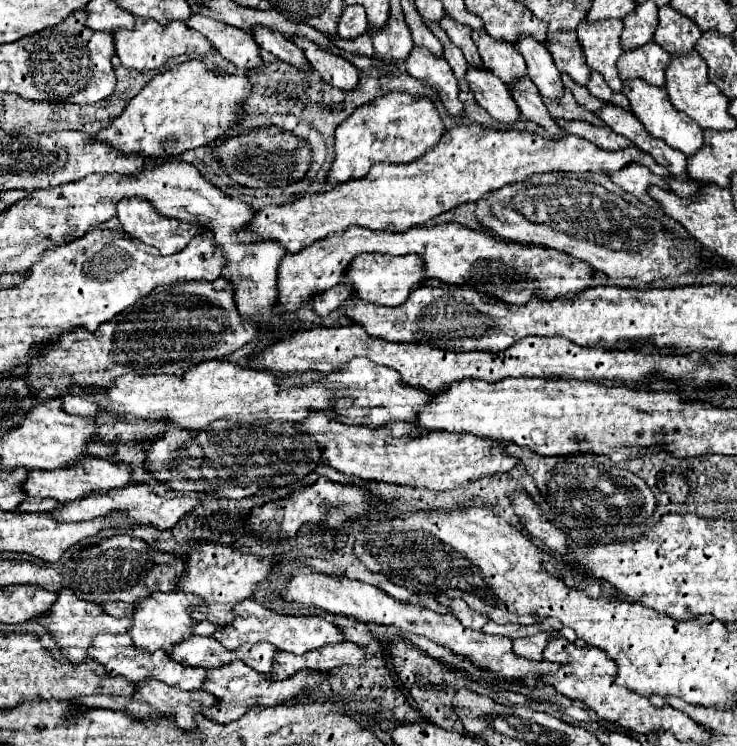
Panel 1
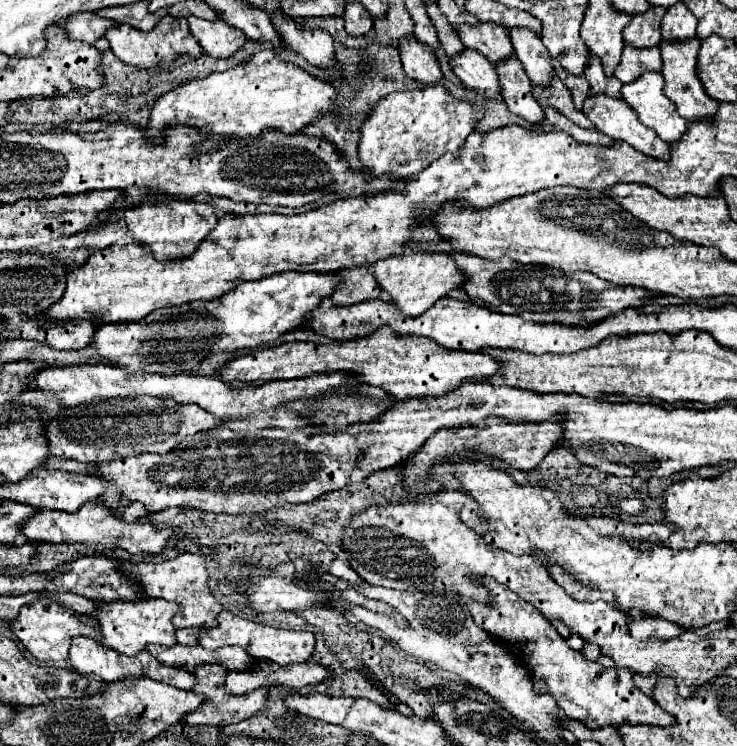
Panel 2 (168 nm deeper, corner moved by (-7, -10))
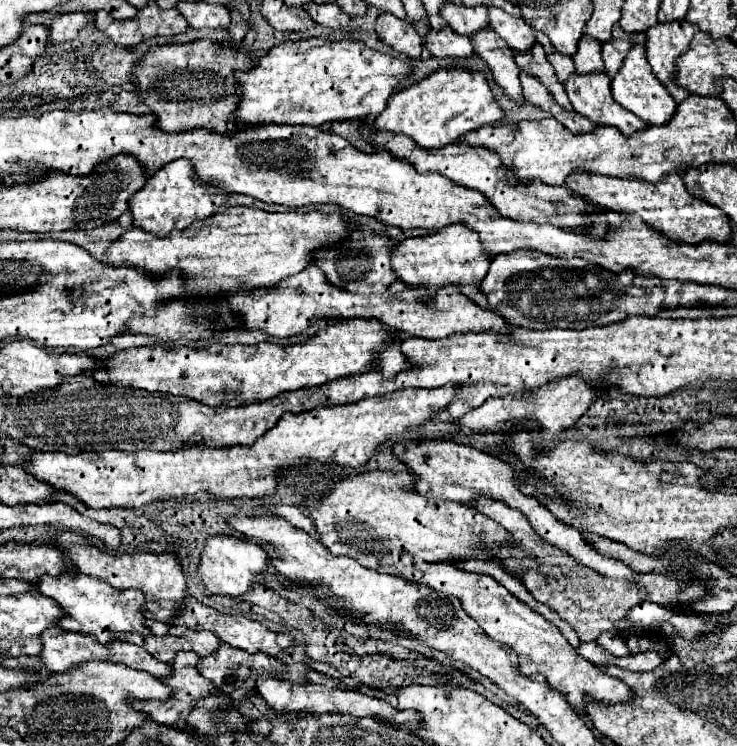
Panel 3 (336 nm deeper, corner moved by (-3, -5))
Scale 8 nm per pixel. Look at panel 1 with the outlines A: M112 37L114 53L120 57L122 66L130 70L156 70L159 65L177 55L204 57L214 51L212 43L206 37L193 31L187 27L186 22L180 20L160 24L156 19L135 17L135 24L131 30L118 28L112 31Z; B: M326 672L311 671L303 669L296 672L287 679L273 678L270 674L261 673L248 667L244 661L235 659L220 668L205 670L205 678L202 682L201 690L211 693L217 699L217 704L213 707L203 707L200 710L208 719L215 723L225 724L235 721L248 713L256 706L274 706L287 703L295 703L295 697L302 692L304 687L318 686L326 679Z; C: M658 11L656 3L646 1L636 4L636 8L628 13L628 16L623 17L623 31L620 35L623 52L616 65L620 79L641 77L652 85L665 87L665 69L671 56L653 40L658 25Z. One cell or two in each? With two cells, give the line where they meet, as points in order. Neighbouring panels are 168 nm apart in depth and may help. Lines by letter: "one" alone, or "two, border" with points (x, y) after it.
A: one
B: one
C: two, border (652, 40), (642, 46), (623, 50)

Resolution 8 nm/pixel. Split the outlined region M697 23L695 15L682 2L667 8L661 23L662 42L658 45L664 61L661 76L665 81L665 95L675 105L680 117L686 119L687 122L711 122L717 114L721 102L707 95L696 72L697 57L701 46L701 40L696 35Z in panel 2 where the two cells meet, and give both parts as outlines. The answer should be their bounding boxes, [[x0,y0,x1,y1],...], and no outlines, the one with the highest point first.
[[661,2,697,43],[658,38,721,122]]

